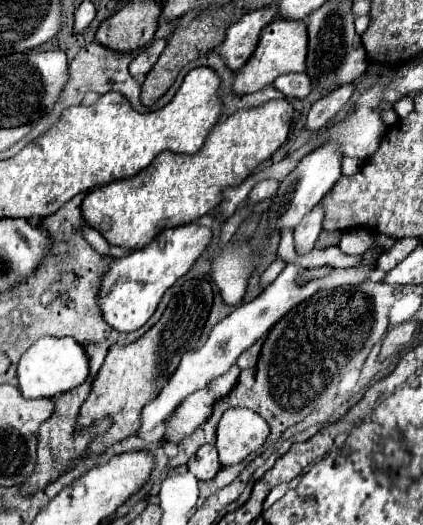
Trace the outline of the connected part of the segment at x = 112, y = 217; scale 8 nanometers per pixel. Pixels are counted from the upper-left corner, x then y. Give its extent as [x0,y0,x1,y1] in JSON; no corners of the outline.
[81,99,291,249]

